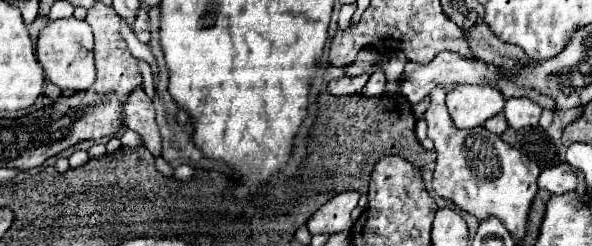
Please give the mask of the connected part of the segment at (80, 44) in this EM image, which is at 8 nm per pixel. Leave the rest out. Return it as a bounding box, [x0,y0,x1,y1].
[36,16,96,92]

